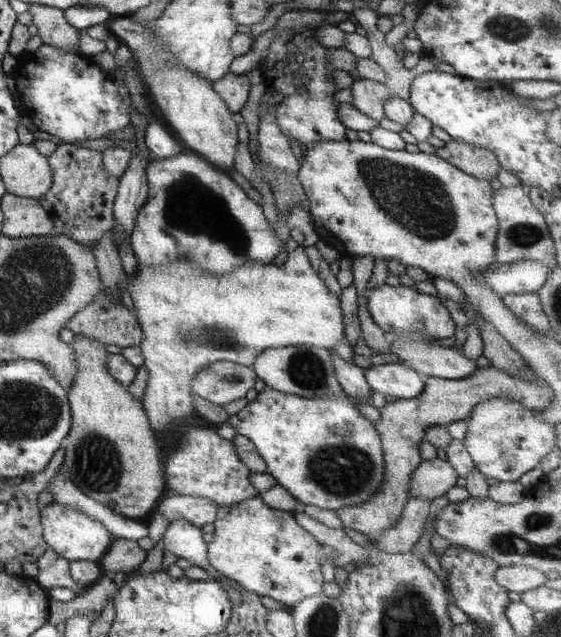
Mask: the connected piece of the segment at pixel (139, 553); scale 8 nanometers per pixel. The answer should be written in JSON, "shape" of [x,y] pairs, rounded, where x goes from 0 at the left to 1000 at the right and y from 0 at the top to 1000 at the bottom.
{"shape":[[[203,846],[184,874],[176,876],[176,889],[187,898],[237,898],[248,893],[262,873],[262,865],[244,849]]]}

